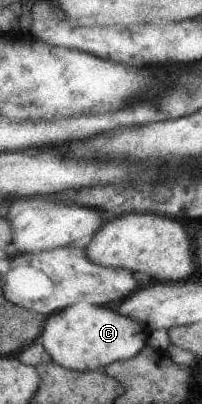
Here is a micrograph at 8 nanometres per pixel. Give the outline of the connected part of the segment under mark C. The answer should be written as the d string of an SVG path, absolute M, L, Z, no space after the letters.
M77 303L46 316L39 342L54 364L84 372L137 355L146 344L147 334L141 322L111 311L106 306Z

